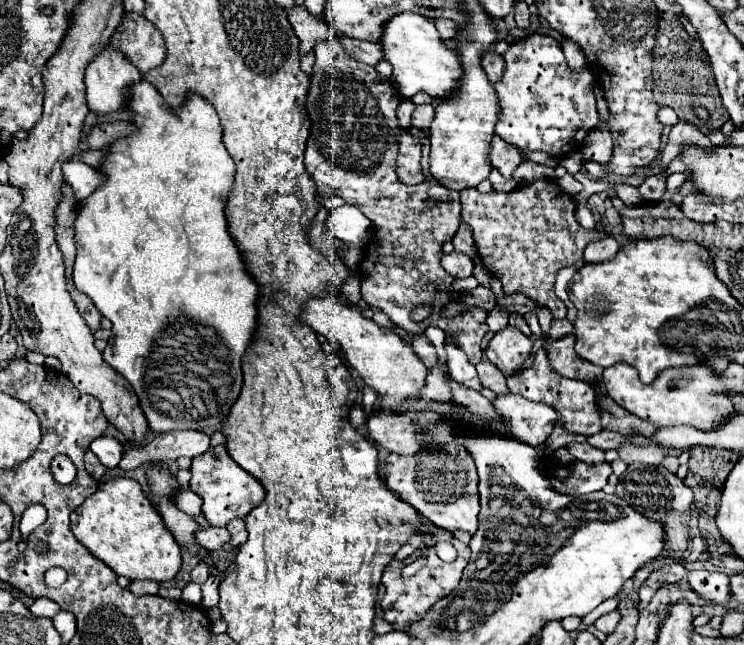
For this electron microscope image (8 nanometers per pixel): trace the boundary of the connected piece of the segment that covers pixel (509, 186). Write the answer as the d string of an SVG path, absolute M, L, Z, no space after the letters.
M492 168L489 174L489 181L493 184L495 190L501 190L501 192L511 192L513 188L517 188L517 182L503 178L501 174L497 174L497 169Z

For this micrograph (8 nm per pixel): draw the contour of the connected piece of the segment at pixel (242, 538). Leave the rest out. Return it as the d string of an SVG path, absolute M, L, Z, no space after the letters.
M235 518L227 524L227 530L231 534L231 542L225 546L225 550L231 550L231 548L237 548L241 546L243 542L247 542L247 530L245 530L245 522L241 518Z

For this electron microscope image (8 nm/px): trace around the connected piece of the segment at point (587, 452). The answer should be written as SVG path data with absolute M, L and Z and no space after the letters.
M569 442L565 446L575 460L581 460L581 462L587 462L587 464L597 464L597 462L603 462L603 456L605 452L603 450L595 450L593 446L589 446L587 442Z

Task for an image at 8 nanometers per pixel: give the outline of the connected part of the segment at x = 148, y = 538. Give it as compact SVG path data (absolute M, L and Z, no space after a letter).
M113 478L105 484L99 484L97 492L89 496L77 510L71 514L71 532L73 536L99 560L103 560L115 574L125 576L129 580L171 580L181 568L181 548L175 538L169 536L169 530L163 526L163 518L155 510L155 506L143 494L139 482L131 478Z

